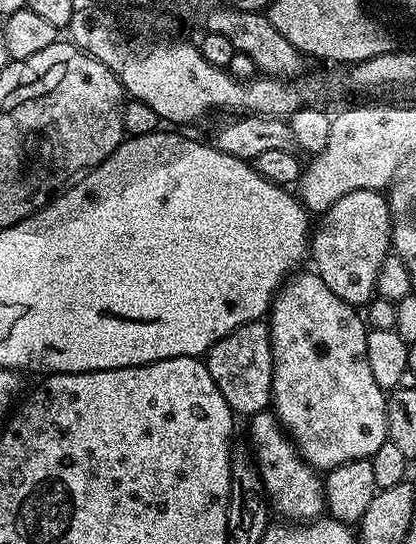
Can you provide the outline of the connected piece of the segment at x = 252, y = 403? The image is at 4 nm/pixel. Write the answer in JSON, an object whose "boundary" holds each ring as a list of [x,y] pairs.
{"boundary":[[[267,321],[251,322],[234,328],[211,346],[206,361],[210,376],[214,376],[214,384],[218,384],[233,415],[251,416],[269,409],[272,400],[272,341]]]}

